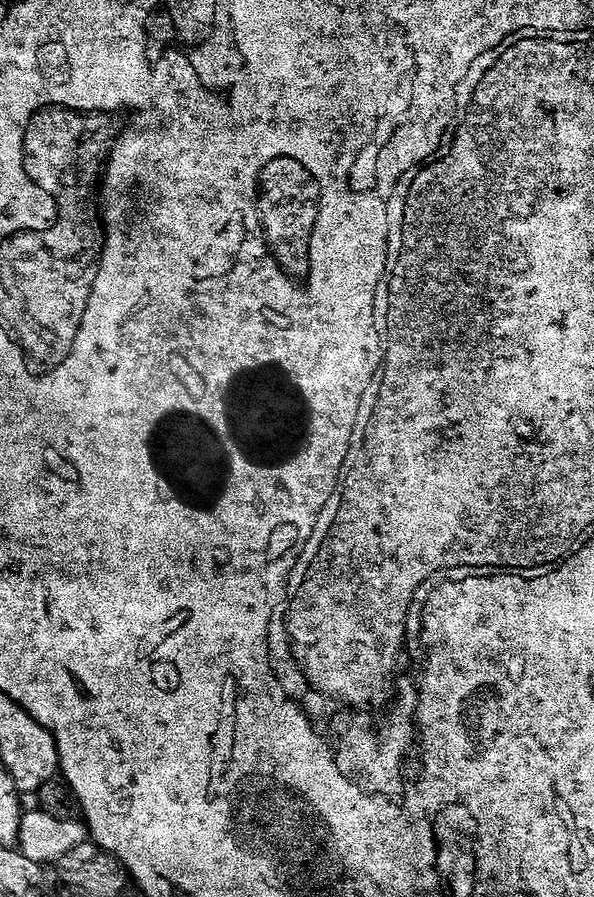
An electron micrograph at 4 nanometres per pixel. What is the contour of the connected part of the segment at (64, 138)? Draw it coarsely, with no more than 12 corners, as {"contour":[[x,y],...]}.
{"contour":[[46,108],[24,169],[64,212],[102,184],[111,115]]}

